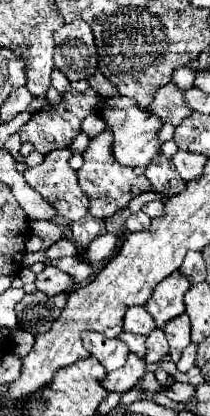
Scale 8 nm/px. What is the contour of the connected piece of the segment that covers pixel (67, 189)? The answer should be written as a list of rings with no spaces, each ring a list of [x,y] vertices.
[[[57,149],[57,151],[51,151],[51,153],[47,153],[45,155],[45,161],[41,163],[41,165],[37,165],[37,167],[27,167],[25,171],[23,171],[23,177],[25,177],[25,181],[45,199],[45,201],[49,201],[51,205],[55,205],[55,209],[57,209],[57,219],[55,219],[55,223],[59,223],[59,225],[69,225],[71,221],[77,221],[77,219],[81,219],[85,213],[87,213],[87,209],[89,209],[89,197],[81,191],[81,187],[79,187],[79,183],[77,183],[77,175],[75,175],[75,171],[69,167],[69,159],[71,159],[71,151],[69,149]]]

